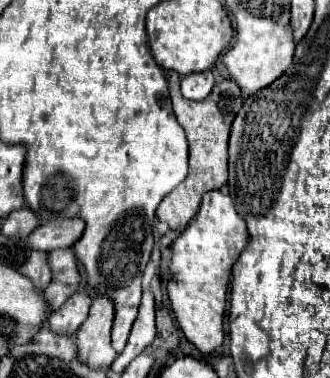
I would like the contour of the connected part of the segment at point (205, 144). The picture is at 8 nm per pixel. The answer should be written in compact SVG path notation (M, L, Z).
M171 72L169 74L169 90L171 90L171 102L173 102L173 112L177 122L183 126L189 142L189 174L175 188L175 192L169 192L159 208L157 208L157 218L165 224L169 224L171 230L183 232L187 224L193 220L193 216L199 210L201 198L209 190L219 190L227 184L227 146L229 146L229 132L233 118L243 106L243 94L239 86L233 80L223 80L213 86L211 94L205 100L187 100L179 92L179 74Z

